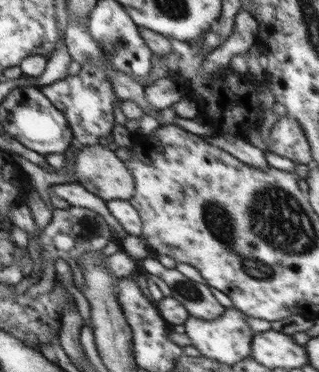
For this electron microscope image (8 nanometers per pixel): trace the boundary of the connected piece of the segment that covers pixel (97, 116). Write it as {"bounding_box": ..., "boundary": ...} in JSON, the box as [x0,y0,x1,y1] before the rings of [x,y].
{"bounding_box":[40,64,121,145],"boundary":[[[86,64],[73,78],[69,77],[40,89],[42,94],[64,113],[72,129],[73,138],[78,139],[83,145],[104,143],[104,136],[112,134],[115,122],[113,106],[121,99],[116,96],[108,76],[98,66]]]}

